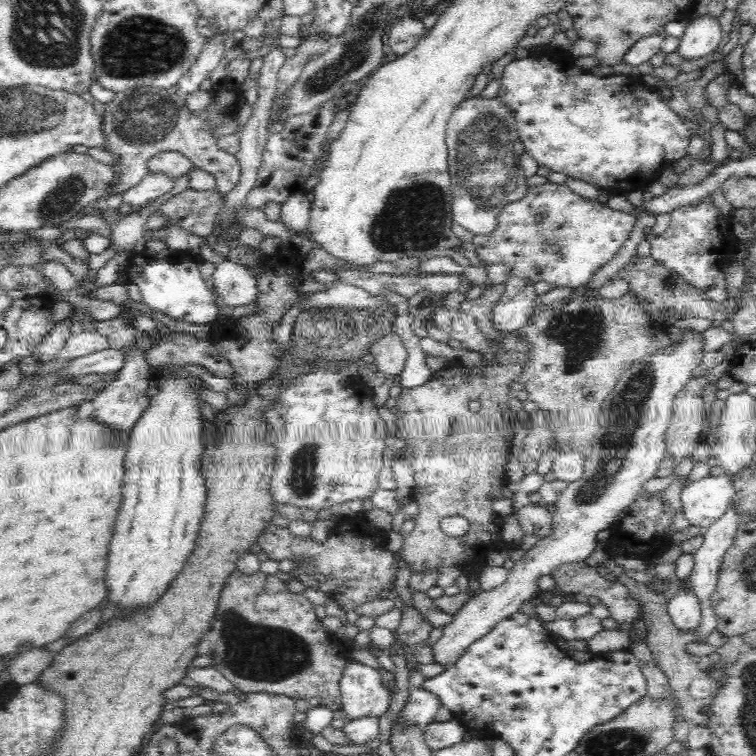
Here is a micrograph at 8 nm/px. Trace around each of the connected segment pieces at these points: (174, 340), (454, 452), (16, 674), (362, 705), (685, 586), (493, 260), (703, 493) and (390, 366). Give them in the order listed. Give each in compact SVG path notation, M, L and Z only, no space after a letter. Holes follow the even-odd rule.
M180 334L166 337L144 352L148 368L155 373L157 368L196 363L210 369L216 376L231 378L232 365L209 341L193 338L193 335Z
M498 330L500 336L493 342L486 338L492 349L495 365L488 364L484 353L468 348L460 341L456 345L461 350L476 352L480 355L480 367L467 368L462 360L450 362L449 368L434 374L434 378L426 380L424 385L416 388L402 389L397 399L399 415L404 420L404 432L402 436L406 446L401 456L410 464L414 471L414 484L411 490L413 501L418 506L418 516L415 517L414 529L403 537L402 548L398 554L400 559L408 566L411 574L426 574L426 572L438 572L441 568L455 567L484 567L487 565L485 559L487 553L492 550L511 549L501 542L500 523L501 518L492 509L495 500L506 498L503 490L508 486L506 468L510 461L509 451L512 441L518 434L513 433L513 409L510 408L510 399L516 392L511 389L511 384L518 380L526 360L530 358L533 349L527 342L525 335L516 330ZM459 514L470 521L470 530L464 536L451 537L444 534L440 528L440 521L446 516Z
M42 648L21 651L14 660L8 662L11 680L18 685L36 682L40 673L50 666L53 657L52 653Z
M350 660L339 680L342 694L342 710L348 720L362 716L380 716L391 703L391 694L384 685L380 673L370 666Z
M689 577L678 580L676 594L667 601L667 612L681 632L691 632L700 624L701 604Z
M547 182L542 185L528 186L526 194L520 200L512 201L502 209L502 212L499 213L497 227L489 235L476 235L472 242L476 244L476 250L478 250L477 256L481 259L482 264L500 264L501 262L512 268L511 276L529 278L534 283L544 280L544 282L548 282L554 288L566 288L566 286L570 286L573 289L586 285L604 264L612 260L612 257L618 252L622 244L626 242L635 222L636 218L630 214L626 214L626 212L616 212L616 210L612 210L608 205L605 206L599 201L586 201L579 194L572 192L566 184L559 185Z
M709 475L682 488L683 514L694 526L706 528L718 520L733 501L735 477Z
M394 332L372 344L370 353L376 360L377 370L394 377L400 376L408 356L401 338Z

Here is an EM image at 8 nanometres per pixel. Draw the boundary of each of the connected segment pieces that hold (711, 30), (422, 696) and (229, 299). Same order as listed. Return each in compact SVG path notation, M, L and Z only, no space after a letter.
M707 14L698 18L688 18L689 23L681 36L677 53L686 60L697 56L706 56L718 49L718 44L725 33L720 27L719 18Z
M409 686L409 698L406 708L401 712L401 720L407 726L420 726L425 728L430 724L439 709L444 706L442 702L431 692L423 689L416 689Z
M228 259L216 264L209 283L214 285L215 295L222 298L225 306L246 306L256 300L257 280L254 274Z

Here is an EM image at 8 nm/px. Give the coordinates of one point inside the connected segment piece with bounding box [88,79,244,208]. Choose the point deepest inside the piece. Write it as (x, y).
(139, 122)

